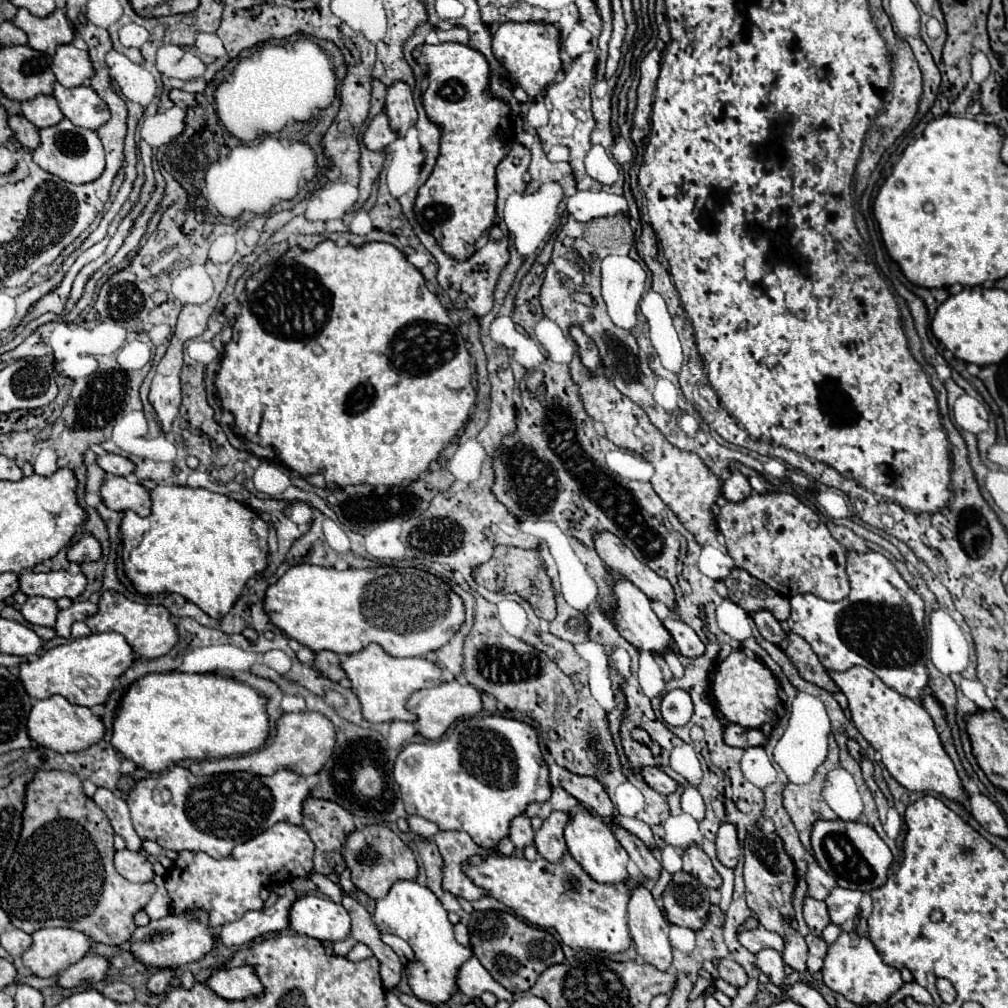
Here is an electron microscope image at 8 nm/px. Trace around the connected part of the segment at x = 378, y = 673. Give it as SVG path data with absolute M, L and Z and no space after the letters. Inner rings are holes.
M372 643L368 645L364 651L360 653L352 653L342 657L342 667L348 673L348 679L352 681L352 691L358 695L360 703L362 703L362 711L364 711L364 719L368 719L370 723L382 723L382 721L416 721L416 715L412 715L406 709L408 697L424 687L434 687L438 683L442 683L442 669L424 659L424 657L412 657L412 659L398 659L392 657L388 653L384 653L384 649L380 649L380 645Z

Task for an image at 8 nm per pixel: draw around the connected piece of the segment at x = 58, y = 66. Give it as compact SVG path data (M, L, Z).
M60 45L58 47L58 51L54 55L52 71L54 71L58 83L62 83L64 87L84 85L94 75L88 51L76 49L74 45Z

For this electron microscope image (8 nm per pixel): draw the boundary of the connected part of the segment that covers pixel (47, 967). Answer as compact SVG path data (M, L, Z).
M38 929L32 933L32 947L24 951L22 961L40 977L52 977L72 963L80 961L92 945L92 939L76 929Z

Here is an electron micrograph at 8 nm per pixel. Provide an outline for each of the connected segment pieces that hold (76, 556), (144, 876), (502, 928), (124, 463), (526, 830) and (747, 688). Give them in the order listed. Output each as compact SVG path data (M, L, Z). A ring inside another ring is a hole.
M92 535L82 537L80 541L76 541L68 549L68 561L86 563L86 561L98 561L100 557L102 557L102 547L100 547L100 543Z
M130 849L116 851L114 865L116 871L132 883L146 883L154 879L152 863L140 851L130 851Z
M506 911L472 913L468 921L468 933L470 933L472 953L484 965L484 969L514 995L528 993L530 987L538 981L540 973L544 973L544 969L564 963L560 941L552 933L548 933L546 929L538 929L528 923L522 923L522 919Z
M108 453L104 457L98 457L98 465L108 473L108 475L122 475L122 477L128 477L130 473L134 473L136 465L128 459L128 457L122 457L122 455L114 455L114 453Z
M520 815L512 821L512 827L510 827L510 841L518 847L518 849L524 849L528 845L534 845L534 831L530 827L530 819L526 815Z
M732 651L726 661L722 661L714 673L712 679L712 693L714 693L714 701L716 707L720 709L720 713L732 721L738 723L742 727L756 727L760 729L766 723L776 721L776 707L780 703L778 697L778 679L774 677L774 673L760 663L754 657L748 657L744 651Z

